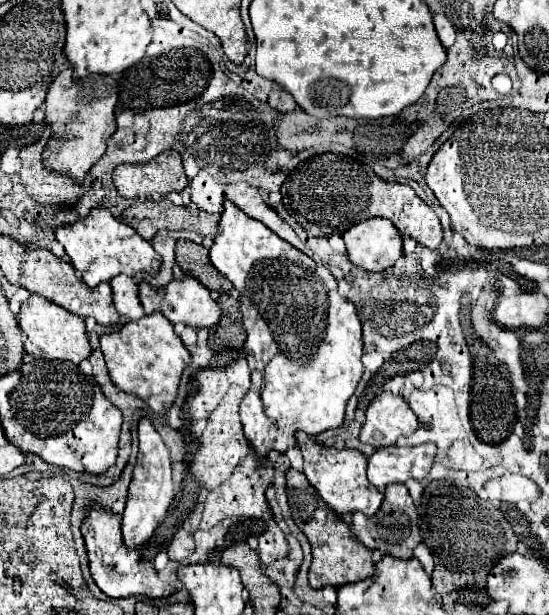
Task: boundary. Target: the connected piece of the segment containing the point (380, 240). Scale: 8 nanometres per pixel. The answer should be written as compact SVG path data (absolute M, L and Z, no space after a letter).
M383 217L353 225L343 233L343 239L351 263L365 271L385 271L403 255L401 233Z

